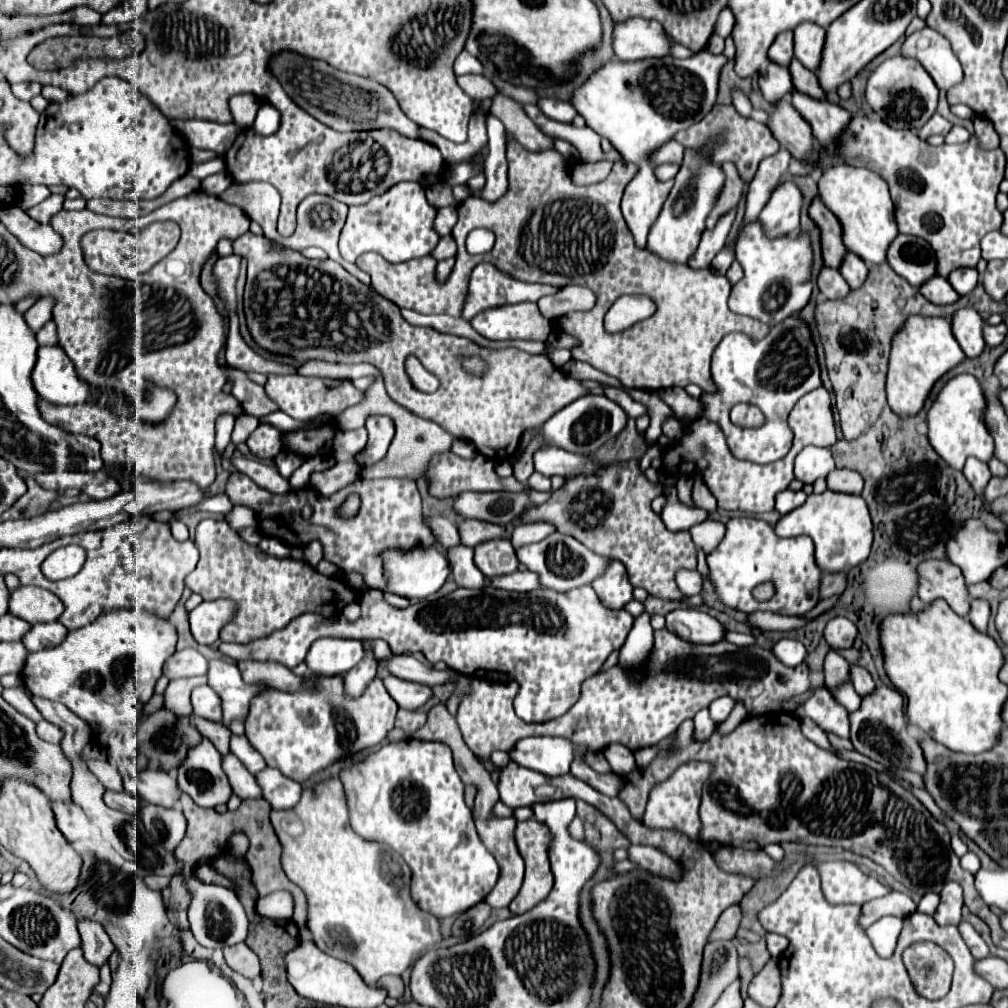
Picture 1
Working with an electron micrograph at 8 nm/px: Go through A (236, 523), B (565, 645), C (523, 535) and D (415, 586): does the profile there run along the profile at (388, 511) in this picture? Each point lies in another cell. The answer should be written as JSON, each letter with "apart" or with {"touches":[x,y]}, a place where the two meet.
{"A":{"touches":[250,509]},"B":{"touches":[375,588]},"C":"apart","D":{"touches":[400,551]}}

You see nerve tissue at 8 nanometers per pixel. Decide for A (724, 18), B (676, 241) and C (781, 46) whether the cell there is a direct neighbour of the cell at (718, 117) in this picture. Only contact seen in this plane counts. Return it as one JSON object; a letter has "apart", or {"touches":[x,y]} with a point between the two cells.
{"A":"apart","B":{"touches":[704,152]},"C":"apart"}

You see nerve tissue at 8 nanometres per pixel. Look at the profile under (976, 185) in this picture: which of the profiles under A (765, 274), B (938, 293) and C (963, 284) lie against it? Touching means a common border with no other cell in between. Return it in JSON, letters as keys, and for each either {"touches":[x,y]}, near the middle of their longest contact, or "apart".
{"A":{"touches":[769,237]},"B":{"touches":[941,275]},"C":{"touches":[960,267]}}

